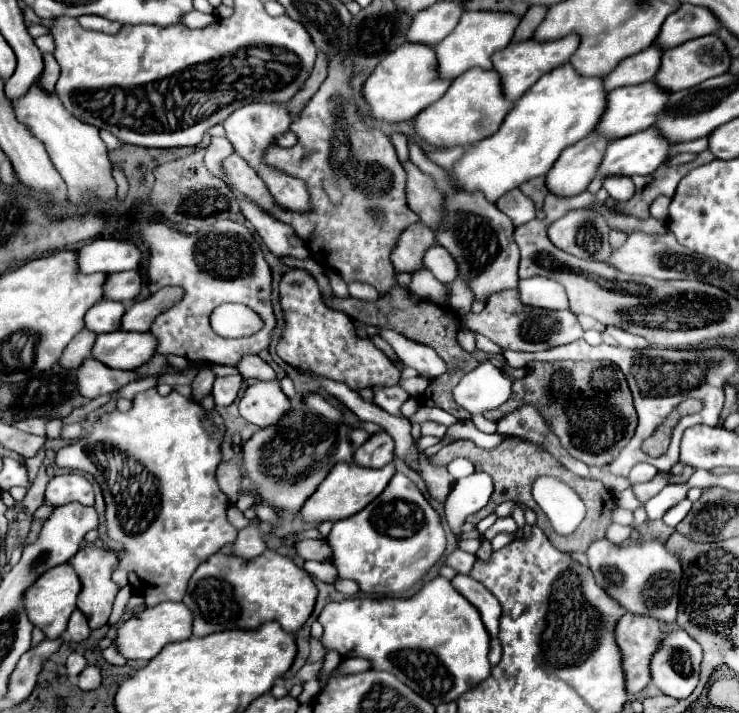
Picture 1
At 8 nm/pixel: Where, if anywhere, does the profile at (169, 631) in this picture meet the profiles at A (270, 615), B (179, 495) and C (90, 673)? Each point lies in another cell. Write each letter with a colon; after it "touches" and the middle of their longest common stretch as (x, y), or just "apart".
A: touches (192, 616)
B: touches (163, 601)
C: apart

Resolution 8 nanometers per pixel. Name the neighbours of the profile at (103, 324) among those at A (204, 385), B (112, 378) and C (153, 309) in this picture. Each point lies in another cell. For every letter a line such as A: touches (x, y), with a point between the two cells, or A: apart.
A: apart
B: apart
C: touches (122, 316)

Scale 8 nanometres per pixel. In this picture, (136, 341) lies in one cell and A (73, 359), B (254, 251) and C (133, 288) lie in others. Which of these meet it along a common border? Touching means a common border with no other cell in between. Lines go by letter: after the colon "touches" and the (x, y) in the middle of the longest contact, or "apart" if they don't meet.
A: touches (92, 346)
B: touches (156, 340)
C: apart

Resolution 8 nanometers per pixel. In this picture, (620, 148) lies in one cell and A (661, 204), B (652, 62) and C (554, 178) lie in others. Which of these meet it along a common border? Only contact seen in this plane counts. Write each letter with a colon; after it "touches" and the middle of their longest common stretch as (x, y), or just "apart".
A: apart
B: apart
C: touches (602, 158)

